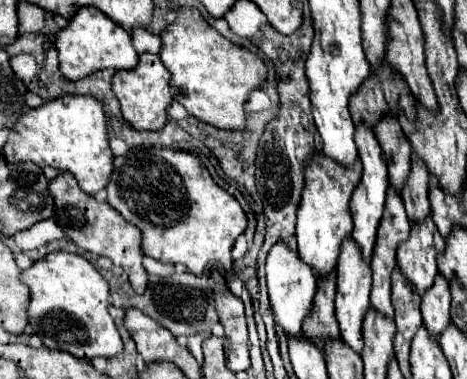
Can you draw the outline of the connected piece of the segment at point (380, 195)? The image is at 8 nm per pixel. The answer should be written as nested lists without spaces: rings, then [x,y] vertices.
[[[356,125],[356,147],[358,147],[358,155],[360,155],[364,169],[362,169],[360,183],[356,185],[356,193],[352,193],[352,201],[350,201],[352,221],[354,221],[352,237],[358,241],[364,259],[370,261],[374,241],[376,241],[376,229],[380,225],[380,215],[384,211],[384,199],[386,199],[386,189],[388,189],[388,169],[386,169],[384,153],[376,141],[376,135],[366,125]]]

